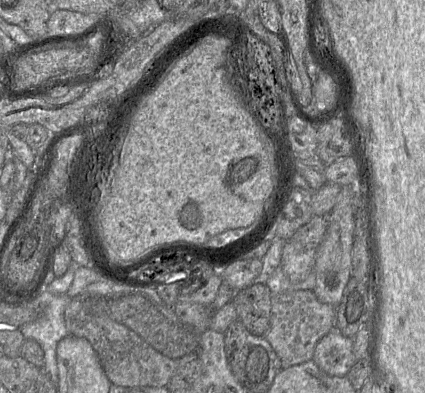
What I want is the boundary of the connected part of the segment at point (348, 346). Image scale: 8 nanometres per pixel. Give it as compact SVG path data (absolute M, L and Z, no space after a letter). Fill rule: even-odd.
M333 327L315 346L312 360L327 375L343 377L357 362L353 354L353 339Z

